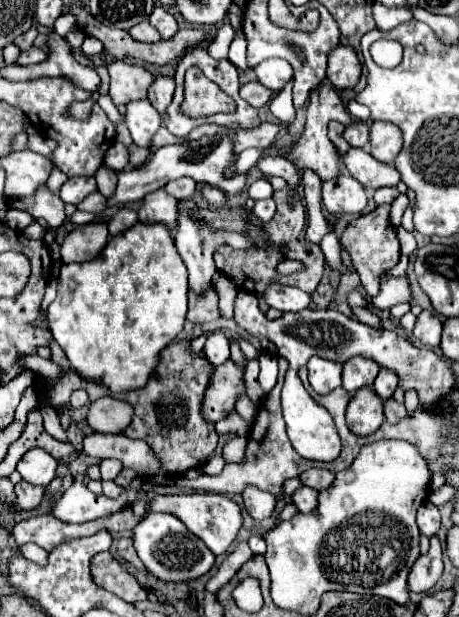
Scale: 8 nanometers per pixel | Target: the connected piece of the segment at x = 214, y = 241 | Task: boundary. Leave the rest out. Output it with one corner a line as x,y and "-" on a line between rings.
180,202
178,204
178,230
176,230
176,248
188,268
188,276
190,276
190,290
196,292
198,296
212,290
212,274
216,272
216,266
214,266
214,250
218,244
224,244
228,242
230,246
236,246
236,248
248,248
252,246
252,238
246,236
246,234
238,234
238,232
212,232
208,226
204,226
204,222
196,222
188,216
184,216
184,210
194,210
196,204
192,202

